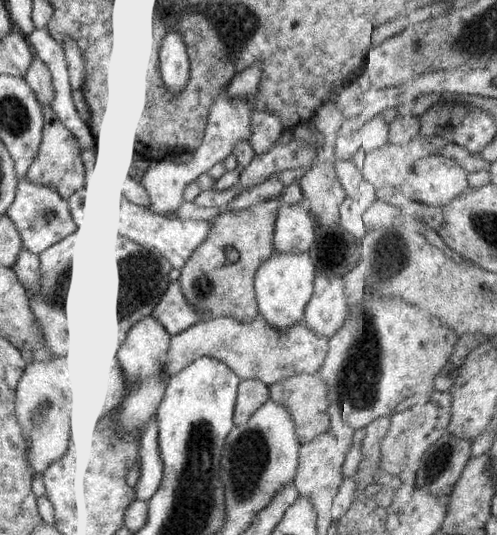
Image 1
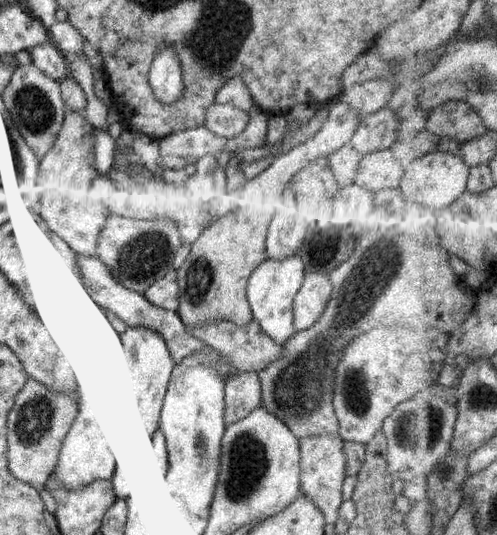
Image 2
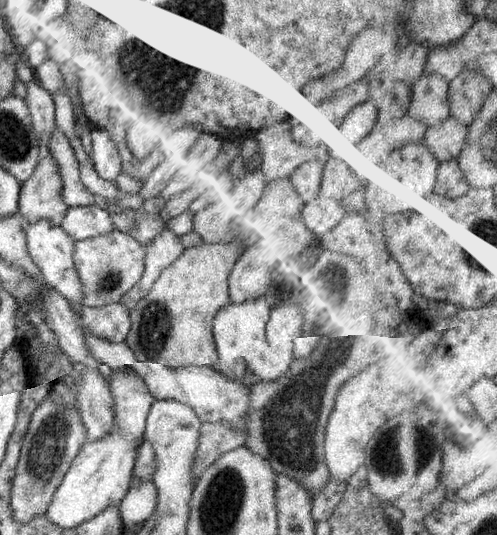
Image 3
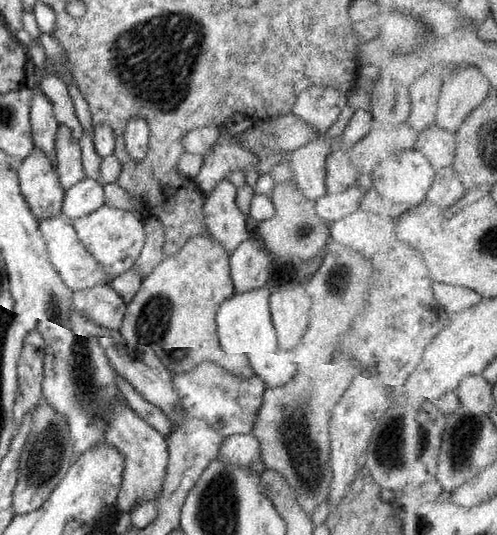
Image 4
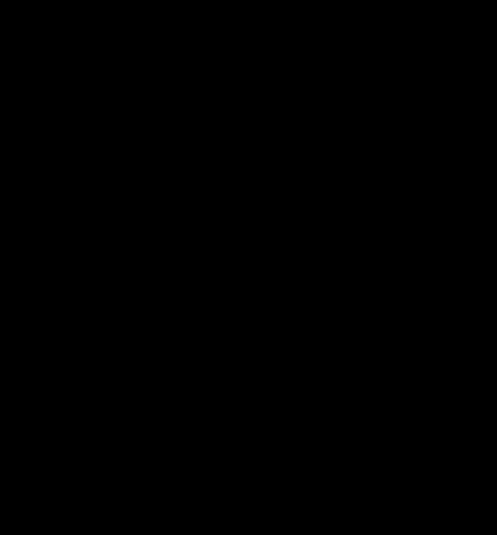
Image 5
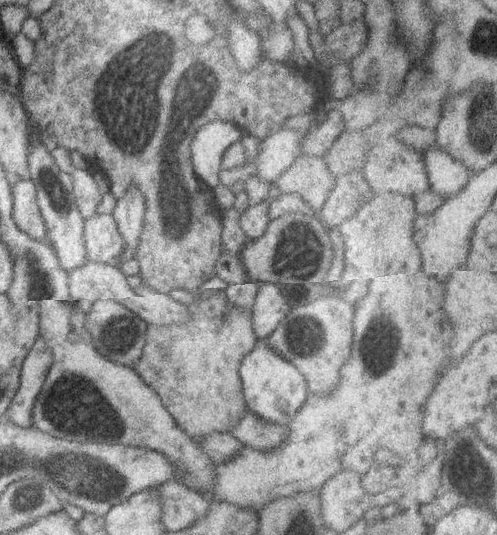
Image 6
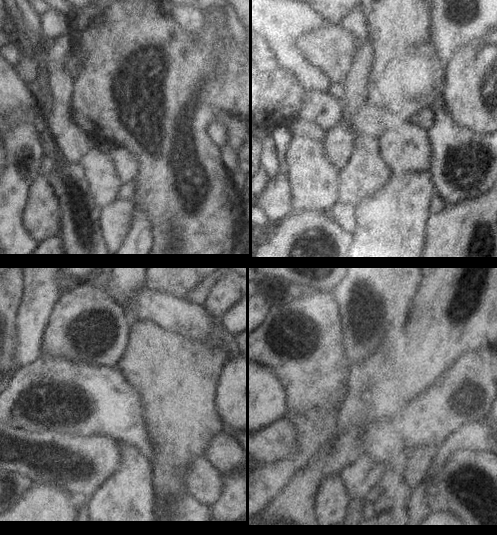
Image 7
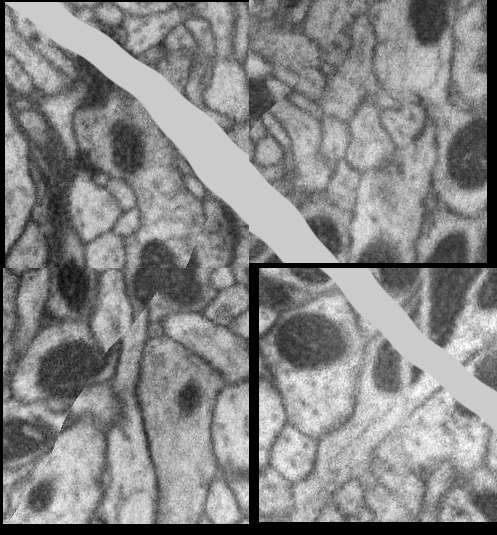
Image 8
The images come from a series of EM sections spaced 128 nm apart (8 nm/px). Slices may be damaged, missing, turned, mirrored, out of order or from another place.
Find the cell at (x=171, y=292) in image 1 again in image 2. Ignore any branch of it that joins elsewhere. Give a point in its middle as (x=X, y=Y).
(x=165, y=294)

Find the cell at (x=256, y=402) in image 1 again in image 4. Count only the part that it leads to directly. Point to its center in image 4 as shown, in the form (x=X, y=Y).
(x=192, y=447)

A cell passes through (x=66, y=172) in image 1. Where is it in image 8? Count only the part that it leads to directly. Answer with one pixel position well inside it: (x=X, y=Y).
(x=25, y=264)

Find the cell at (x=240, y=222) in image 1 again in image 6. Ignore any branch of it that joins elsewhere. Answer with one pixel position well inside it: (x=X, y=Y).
(x=195, y=368)

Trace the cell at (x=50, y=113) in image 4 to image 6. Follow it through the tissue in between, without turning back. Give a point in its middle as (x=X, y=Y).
(x=55, y=196)

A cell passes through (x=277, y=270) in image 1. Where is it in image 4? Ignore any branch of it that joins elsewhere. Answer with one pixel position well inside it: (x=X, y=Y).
(x=245, y=333)

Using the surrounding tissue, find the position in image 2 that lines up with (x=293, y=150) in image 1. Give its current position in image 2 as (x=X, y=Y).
(x=286, y=130)

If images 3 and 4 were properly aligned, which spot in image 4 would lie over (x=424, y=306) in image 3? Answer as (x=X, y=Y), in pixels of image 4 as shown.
(x=436, y=291)

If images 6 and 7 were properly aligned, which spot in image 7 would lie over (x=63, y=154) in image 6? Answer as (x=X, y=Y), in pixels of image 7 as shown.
(x=77, y=139)

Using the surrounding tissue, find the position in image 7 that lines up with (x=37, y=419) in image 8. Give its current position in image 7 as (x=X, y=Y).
(x=51, y=393)

